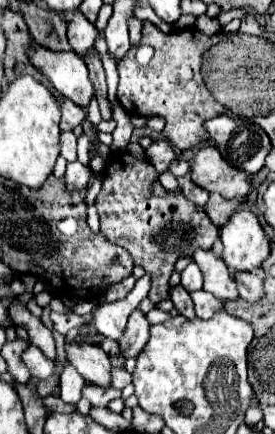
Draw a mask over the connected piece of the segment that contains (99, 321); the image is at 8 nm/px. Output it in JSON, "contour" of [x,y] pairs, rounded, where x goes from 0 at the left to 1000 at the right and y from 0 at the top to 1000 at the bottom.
{"contour":[[[520,634],[455,689],[367,703],[316,749],[338,749],[360,772],[404,776],[425,786],[447,772],[462,728],[498,710],[505,696],[535,680],[535,671],[542,671],[542,638]]]}

